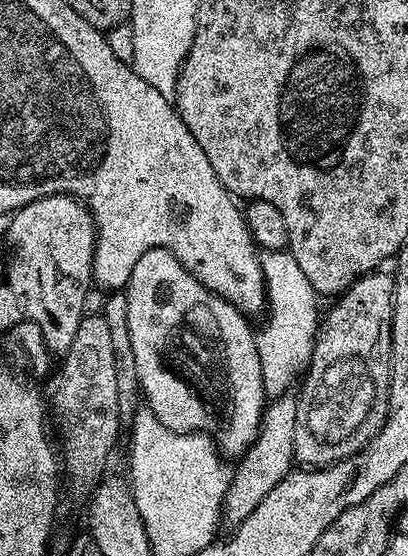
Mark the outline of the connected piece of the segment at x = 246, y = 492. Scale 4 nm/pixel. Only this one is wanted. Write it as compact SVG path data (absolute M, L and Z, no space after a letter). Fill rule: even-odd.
M292 392L285 393L281 397L274 397L265 406L265 413L261 416L261 430L252 445L245 450L241 461L231 473L229 490L225 501L221 504L221 515L224 524L230 530L241 526L243 519L263 503L267 491L275 487L294 468L295 458L295 419L297 418L297 397Z

